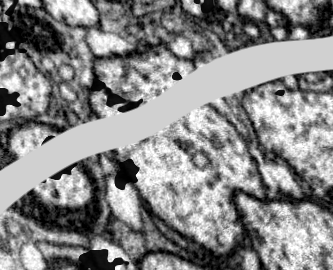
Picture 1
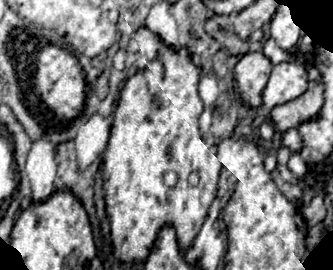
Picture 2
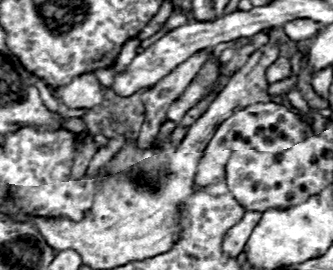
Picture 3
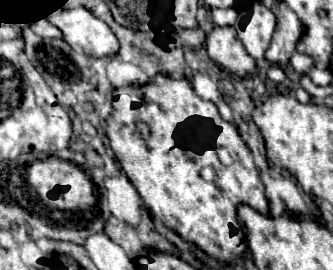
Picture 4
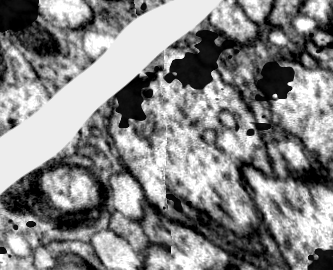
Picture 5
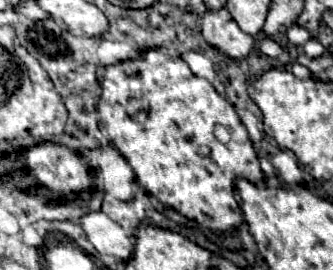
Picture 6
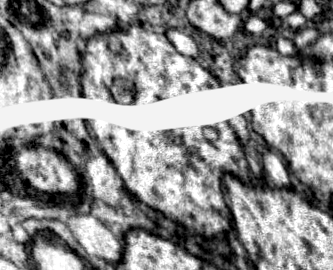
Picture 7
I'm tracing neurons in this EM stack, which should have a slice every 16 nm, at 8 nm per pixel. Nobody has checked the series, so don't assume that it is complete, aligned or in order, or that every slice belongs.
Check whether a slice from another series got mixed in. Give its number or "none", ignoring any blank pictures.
3

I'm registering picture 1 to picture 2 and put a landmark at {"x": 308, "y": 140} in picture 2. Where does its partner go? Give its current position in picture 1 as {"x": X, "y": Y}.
{"x": 287, "y": 7}

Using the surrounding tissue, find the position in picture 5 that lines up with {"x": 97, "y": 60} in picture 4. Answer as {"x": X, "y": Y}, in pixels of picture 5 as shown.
{"x": 73, "y": 33}

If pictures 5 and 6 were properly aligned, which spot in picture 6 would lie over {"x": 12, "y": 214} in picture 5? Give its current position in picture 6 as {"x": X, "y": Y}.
{"x": 0, "y": 191}

